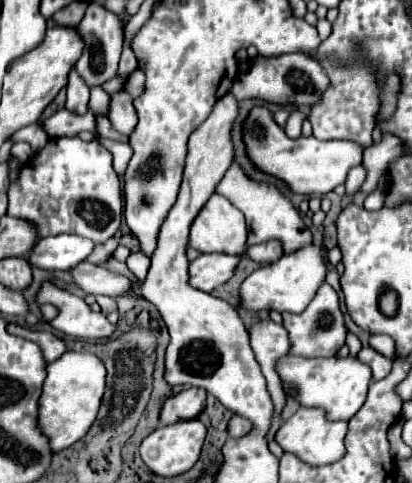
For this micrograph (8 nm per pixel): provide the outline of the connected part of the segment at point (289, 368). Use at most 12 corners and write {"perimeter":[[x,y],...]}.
{"perimeter":[[283,355],[275,371],[301,407],[349,421],[371,369],[353,357]]}

